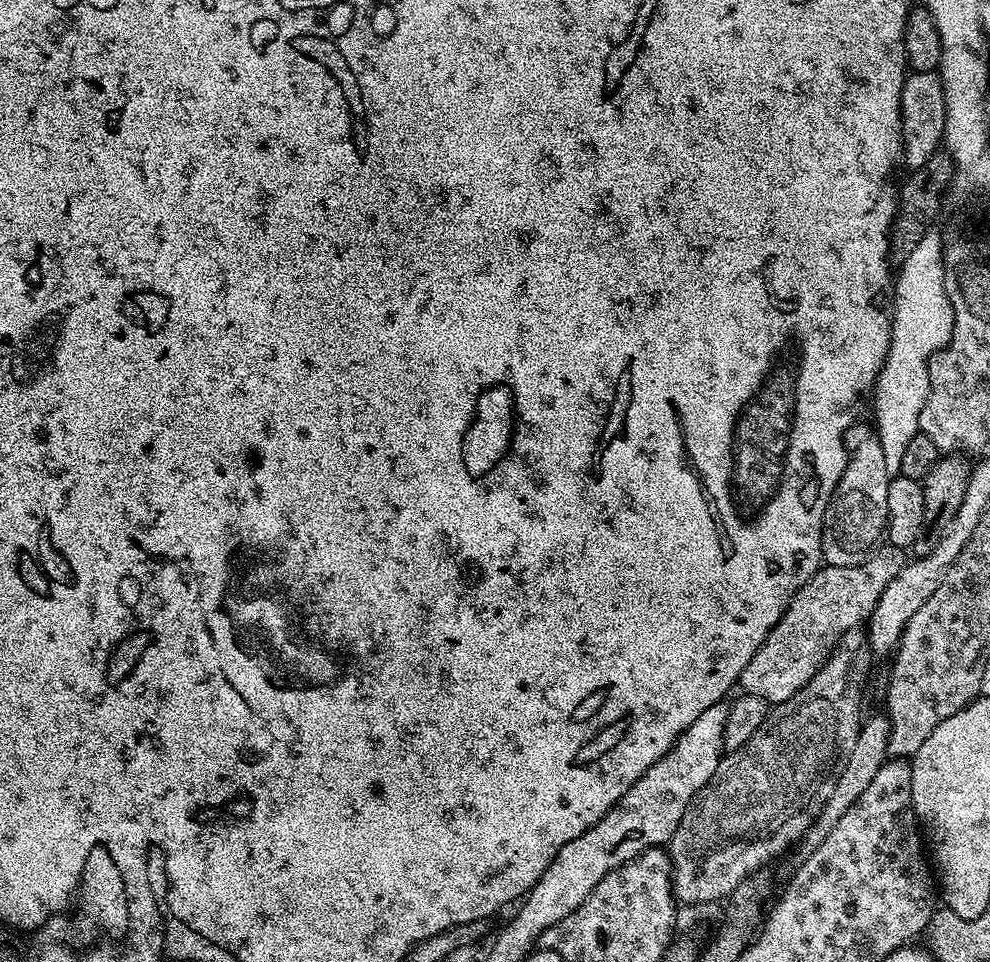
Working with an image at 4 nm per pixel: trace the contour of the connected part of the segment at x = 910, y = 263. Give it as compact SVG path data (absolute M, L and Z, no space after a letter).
M924 235L895 273L894 295L890 300L892 337L874 385L874 431L882 442L882 458L892 474L899 473L906 446L920 432L922 406L926 406L928 397L928 359L939 348L947 346L952 336L954 314L952 299L944 289L944 248L939 238L932 235Z

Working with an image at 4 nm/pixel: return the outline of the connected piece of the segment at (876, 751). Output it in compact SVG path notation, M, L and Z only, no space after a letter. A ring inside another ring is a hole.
M887 715L872 716L869 720L867 717L861 723L858 738L854 738L854 747L850 749L850 754L846 758L846 766L842 766L842 774L838 774L838 782L834 782L834 790L830 790L830 798L826 798L826 802L815 813L814 819L807 825L806 831L803 833L805 836L804 841L800 844L799 853L801 857L809 856L811 852L818 850L818 846L822 846L826 834L830 834L830 830L834 830L834 826L838 824L842 814L846 814L846 810L850 810L850 806L854 806L854 802L858 802L858 798L862 798L866 786L870 786L870 782L874 782L874 774L878 774L878 770L882 770L882 766L889 759L889 738L890 722Z

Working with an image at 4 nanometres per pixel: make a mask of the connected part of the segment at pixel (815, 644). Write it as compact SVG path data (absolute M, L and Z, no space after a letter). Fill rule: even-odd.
M884 546L866 563L858 566L820 567L797 590L790 606L786 606L782 618L774 626L774 630L770 630L766 642L762 642L762 646L758 646L754 658L750 658L750 662L746 662L746 670L742 670L738 681L739 687L747 695L762 698L770 706L786 702L786 698L794 698L798 694L798 690L802 690L802 686L806 686L818 674L818 670L824 665L824 659L830 655L833 648L843 641L840 639L851 628L856 628L859 624L861 627L868 620L878 598L882 598L882 590L886 590L886 586L894 579L894 574L898 574L898 570L902 570L905 563L905 549Z

